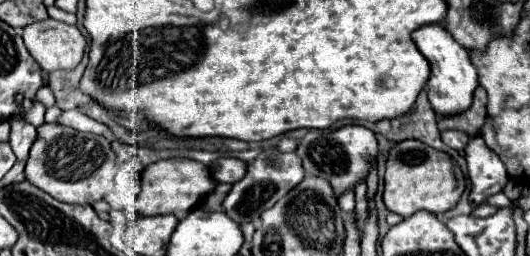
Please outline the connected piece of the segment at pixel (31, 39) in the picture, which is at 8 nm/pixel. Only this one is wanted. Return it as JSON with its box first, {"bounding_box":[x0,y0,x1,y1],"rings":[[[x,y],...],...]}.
{"bounding_box":[23,19,87,71],"rings":[[[47,19],[23,29],[23,41],[43,71],[75,69],[85,53],[87,39],[77,27]]]}

